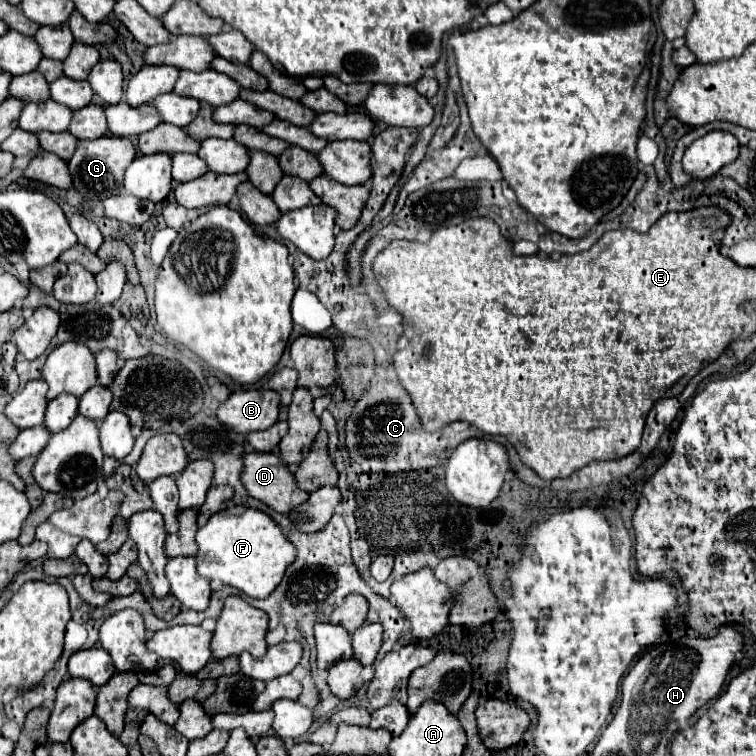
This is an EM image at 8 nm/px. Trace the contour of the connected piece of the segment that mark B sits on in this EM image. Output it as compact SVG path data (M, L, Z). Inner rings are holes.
M241 389L217 409L217 419L237 433L263 431L277 423L279 395L271 389Z

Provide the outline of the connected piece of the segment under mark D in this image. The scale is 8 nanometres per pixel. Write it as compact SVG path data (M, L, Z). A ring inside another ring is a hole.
M245 453L243 455L243 469L241 469L241 483L253 499L263 501L267 507L271 507L277 513L289 513L291 507L295 507L307 499L307 491L301 491L295 485L293 473L273 453Z

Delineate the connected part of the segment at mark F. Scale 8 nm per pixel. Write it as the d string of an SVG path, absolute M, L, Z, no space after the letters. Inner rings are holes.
M233 505L215 513L197 531L195 541L199 545L197 573L205 579L219 579L225 585L237 587L253 599L265 599L271 595L297 555L295 547L269 515L245 505Z

